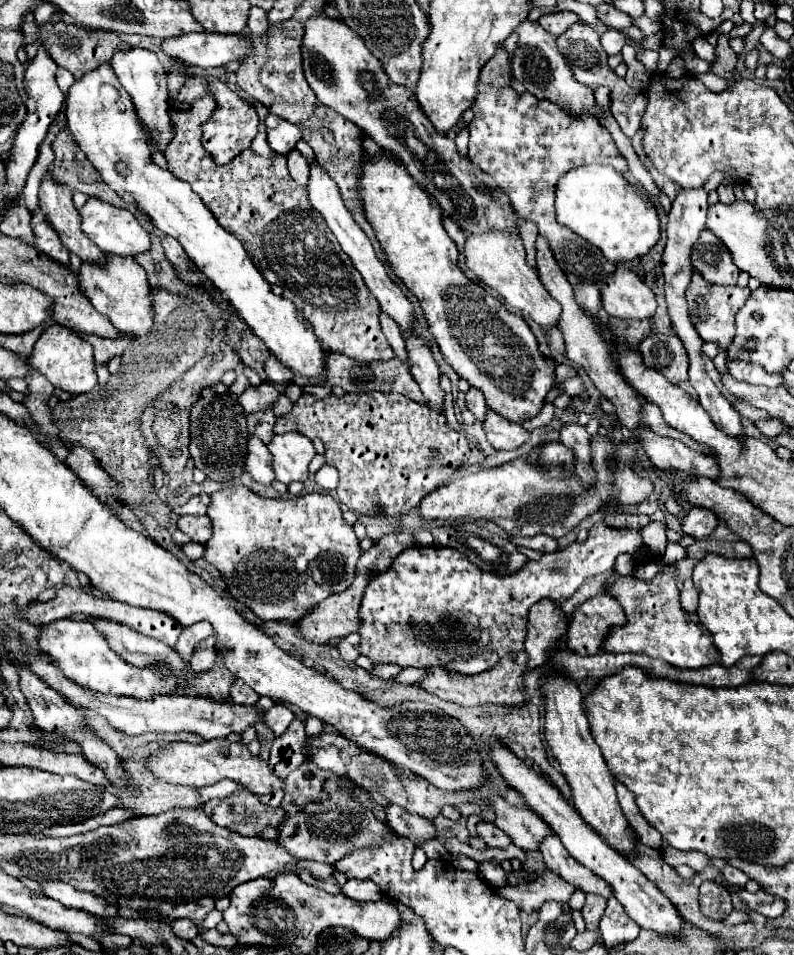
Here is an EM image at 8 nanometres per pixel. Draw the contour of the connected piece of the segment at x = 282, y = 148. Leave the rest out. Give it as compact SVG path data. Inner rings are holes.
M268 114L266 118L266 130L268 130L268 144L278 154L290 154L296 148L296 142L302 138L302 132L298 126L286 122L280 116Z

